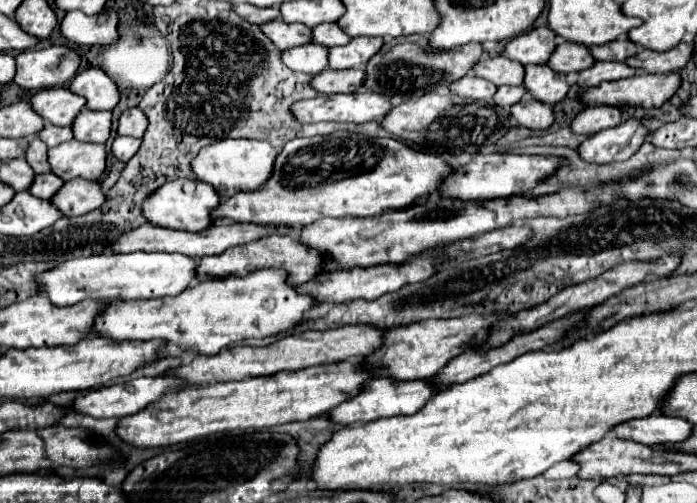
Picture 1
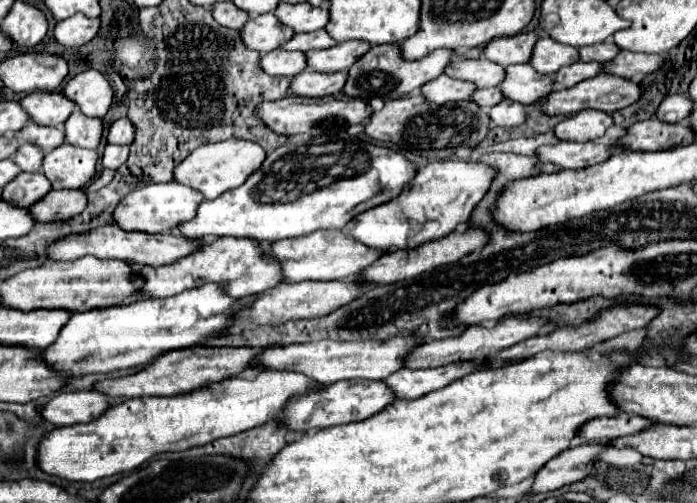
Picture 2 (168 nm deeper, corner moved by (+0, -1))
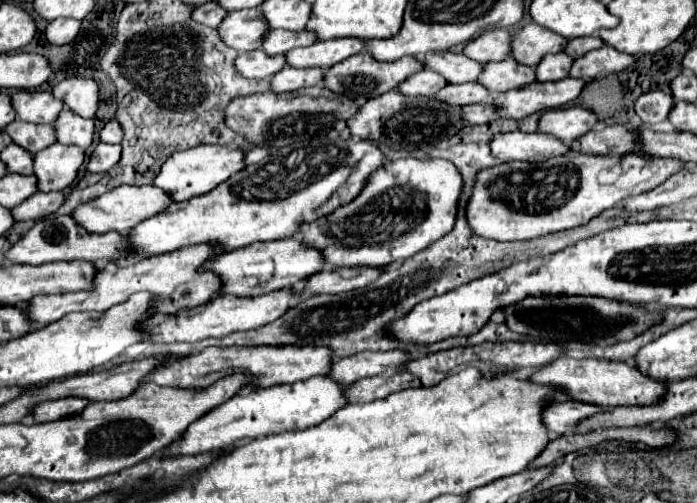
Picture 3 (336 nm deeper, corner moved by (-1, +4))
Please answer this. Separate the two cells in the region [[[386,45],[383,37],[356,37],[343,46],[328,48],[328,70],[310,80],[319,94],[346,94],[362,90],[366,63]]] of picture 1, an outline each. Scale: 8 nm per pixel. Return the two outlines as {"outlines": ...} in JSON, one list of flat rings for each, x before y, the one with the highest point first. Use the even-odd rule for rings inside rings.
{"outlines":[[[356,37,343,46,328,48,329,67,333,70,365,68,374,54,386,45,383,37]],[[365,68,328,69,312,77,310,87,319,94,346,94,362,90,365,78]]]}

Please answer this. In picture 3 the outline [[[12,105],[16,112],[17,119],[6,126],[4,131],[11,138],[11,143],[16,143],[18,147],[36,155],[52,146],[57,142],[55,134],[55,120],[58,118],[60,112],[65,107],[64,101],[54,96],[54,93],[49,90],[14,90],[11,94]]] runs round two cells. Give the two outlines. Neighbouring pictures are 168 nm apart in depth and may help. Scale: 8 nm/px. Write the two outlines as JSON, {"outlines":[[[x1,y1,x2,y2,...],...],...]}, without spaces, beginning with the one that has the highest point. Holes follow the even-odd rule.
{"outlines":[[[14,90,12,105,17,119,35,124,54,124,65,107,64,101,49,90]],[[16,119,4,129,11,138,11,143,36,155,57,142,54,124,35,124]]]}

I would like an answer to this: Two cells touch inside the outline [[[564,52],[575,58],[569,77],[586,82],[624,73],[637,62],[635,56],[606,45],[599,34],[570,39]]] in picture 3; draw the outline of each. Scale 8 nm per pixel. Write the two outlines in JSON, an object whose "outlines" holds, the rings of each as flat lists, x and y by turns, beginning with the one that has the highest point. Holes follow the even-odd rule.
{"outlines":[[[599,34,593,36,585,36,581,38,570,39,565,54,569,54,572,58,581,58,584,54,604,46,603,39]],[[604,46,575,58,569,77,579,78,586,82,617,75,627,71,636,64,633,55,619,52,612,46]]]}

